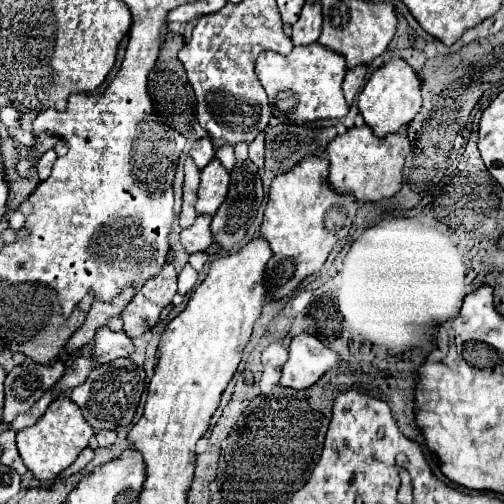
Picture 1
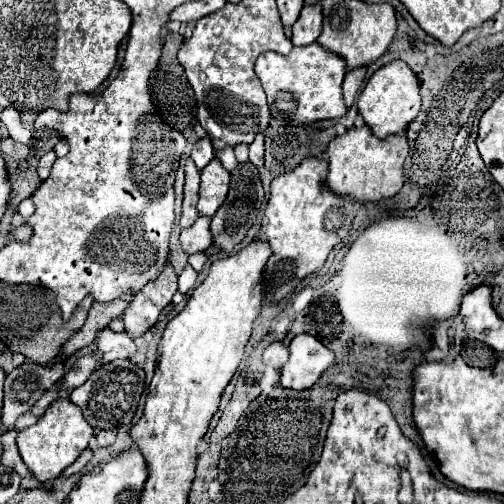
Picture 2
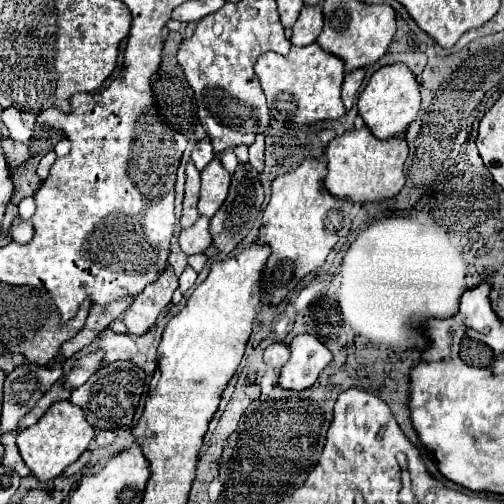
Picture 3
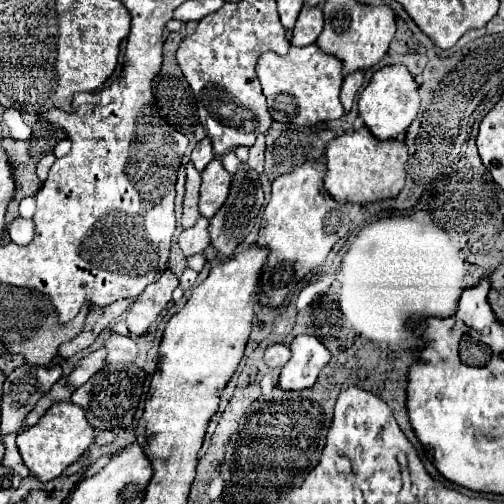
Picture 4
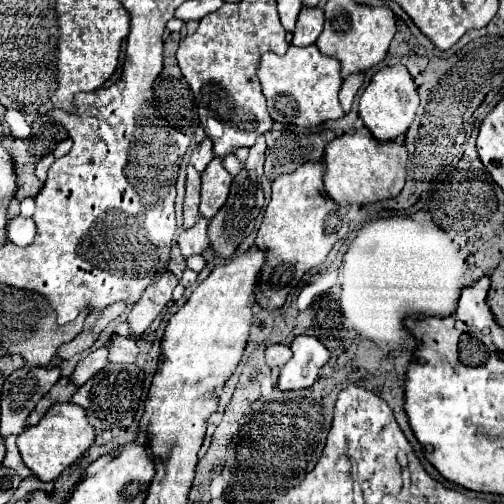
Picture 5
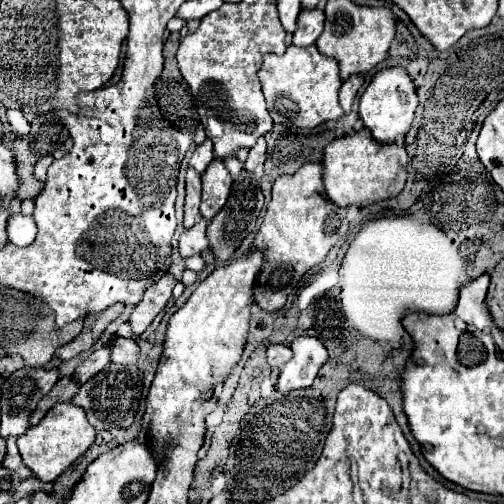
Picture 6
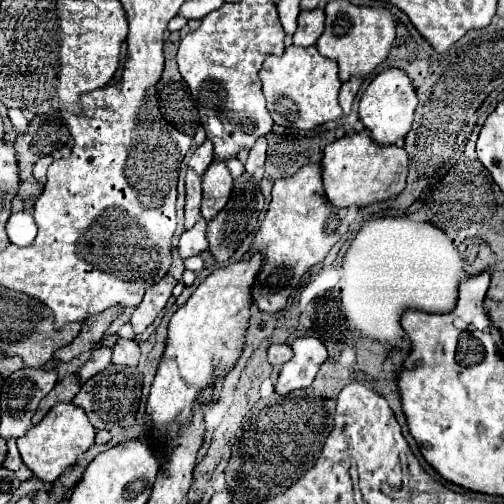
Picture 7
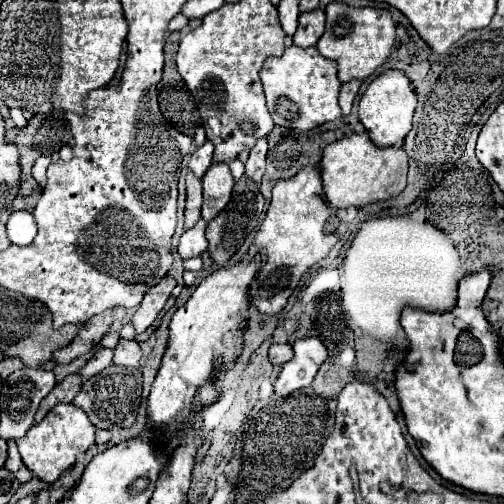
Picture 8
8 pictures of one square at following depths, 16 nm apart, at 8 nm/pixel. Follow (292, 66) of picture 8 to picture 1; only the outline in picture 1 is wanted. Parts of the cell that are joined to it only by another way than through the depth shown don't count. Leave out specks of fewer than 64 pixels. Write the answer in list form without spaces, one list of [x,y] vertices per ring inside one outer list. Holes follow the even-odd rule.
[[[318,42],[294,46],[288,56],[278,52],[262,52],[256,60],[256,74],[268,94],[272,116],[282,122],[306,124],[322,118],[344,118],[348,114],[342,94],[346,60],[332,50],[322,48]]]

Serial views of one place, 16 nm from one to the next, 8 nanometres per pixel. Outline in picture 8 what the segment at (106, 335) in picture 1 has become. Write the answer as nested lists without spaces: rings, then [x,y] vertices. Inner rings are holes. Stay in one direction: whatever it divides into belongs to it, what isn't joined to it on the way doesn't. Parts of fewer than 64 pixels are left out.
[[[120,340],[118,346],[114,348],[114,364],[122,364],[122,366],[136,366],[140,368],[140,346],[134,340]]]

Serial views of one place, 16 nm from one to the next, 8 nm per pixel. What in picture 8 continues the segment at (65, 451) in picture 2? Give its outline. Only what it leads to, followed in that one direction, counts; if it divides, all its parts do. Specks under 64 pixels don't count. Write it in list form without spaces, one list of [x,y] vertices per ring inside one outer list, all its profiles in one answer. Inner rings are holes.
[[[56,404],[40,424],[34,424],[24,438],[20,438],[18,452],[22,456],[22,462],[34,476],[40,480],[52,484],[54,480],[60,478],[62,472],[72,468],[76,464],[76,458],[84,454],[92,444],[94,444],[94,434],[96,428],[88,420],[86,412],[76,408],[74,404]]]

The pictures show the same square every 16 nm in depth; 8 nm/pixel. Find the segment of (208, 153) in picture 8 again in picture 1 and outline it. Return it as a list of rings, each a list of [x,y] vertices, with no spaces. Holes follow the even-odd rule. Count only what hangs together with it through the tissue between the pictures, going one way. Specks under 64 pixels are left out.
[[[206,136],[206,138],[200,138],[194,142],[194,148],[190,150],[190,156],[192,160],[196,162],[196,166],[202,170],[212,158],[214,158],[214,146],[212,146],[212,140]]]

